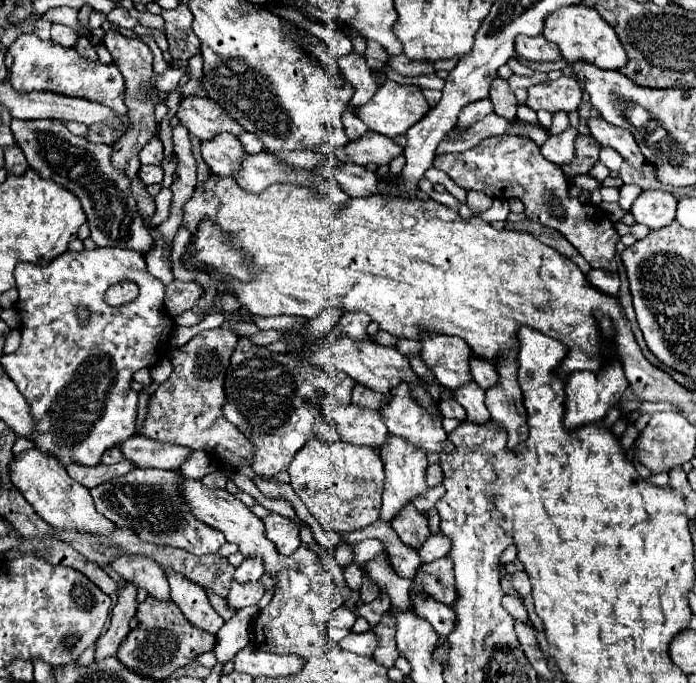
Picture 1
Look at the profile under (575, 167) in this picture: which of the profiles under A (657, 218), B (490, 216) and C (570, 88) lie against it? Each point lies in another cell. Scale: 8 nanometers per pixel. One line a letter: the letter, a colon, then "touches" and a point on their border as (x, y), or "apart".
A: apart
B: apart
C: apart

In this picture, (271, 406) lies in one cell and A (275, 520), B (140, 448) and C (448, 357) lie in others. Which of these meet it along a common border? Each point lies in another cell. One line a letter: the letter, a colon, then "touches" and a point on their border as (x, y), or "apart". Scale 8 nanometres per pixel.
A: apart
B: apart
C: apart

